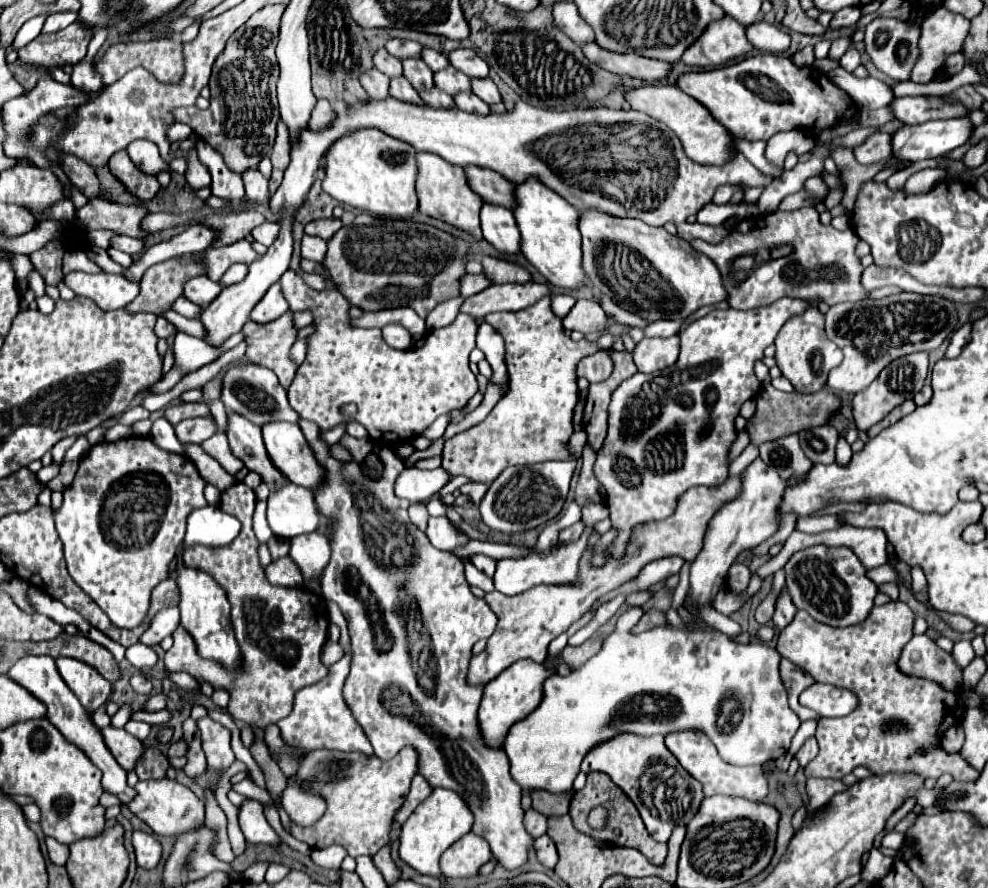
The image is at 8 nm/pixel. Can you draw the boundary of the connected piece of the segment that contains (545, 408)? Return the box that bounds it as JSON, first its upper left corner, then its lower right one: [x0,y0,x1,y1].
[443,296,601,484]

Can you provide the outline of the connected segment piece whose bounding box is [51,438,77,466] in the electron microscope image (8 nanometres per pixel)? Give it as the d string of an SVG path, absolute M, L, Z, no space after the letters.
M63 438L59 444L55 444L53 446L53 450L51 450L51 458L53 458L53 464L57 464L57 466L61 466L63 464L63 456L65 456L65 452L73 446L73 442L75 442L77 438Z

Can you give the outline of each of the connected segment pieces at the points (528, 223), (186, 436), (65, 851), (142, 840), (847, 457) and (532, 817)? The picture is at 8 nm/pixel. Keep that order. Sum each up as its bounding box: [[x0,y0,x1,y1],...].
[[513,176,585,290],[175,418,217,444],[47,836,69,866],[131,830,161,870],[835,436,853,466],[525,808,547,838]]

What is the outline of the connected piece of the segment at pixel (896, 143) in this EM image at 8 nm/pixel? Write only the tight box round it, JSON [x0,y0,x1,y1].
[891,118,971,160]

